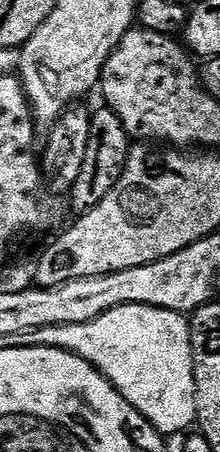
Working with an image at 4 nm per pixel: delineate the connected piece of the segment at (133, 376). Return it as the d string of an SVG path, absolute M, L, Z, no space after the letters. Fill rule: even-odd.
M122 305L113 311L105 311L105 315L101 315L97 319L93 319L89 323L69 323L57 327L44 327L32 333L20 333L17 338L20 345L44 345L45 347L57 347L64 349L70 353L75 353L81 359L85 359L97 371L101 371L109 379L109 383L113 383L113 387L120 395L127 400L127 404L132 405L136 411L142 415L148 423L164 435L170 433L186 434L187 428L195 425L195 412L197 411L197 403L195 402L195 384L193 383L193 351L191 350L191 327L188 318L182 313L174 313L168 309L158 309L157 307L149 307L148 305Z

